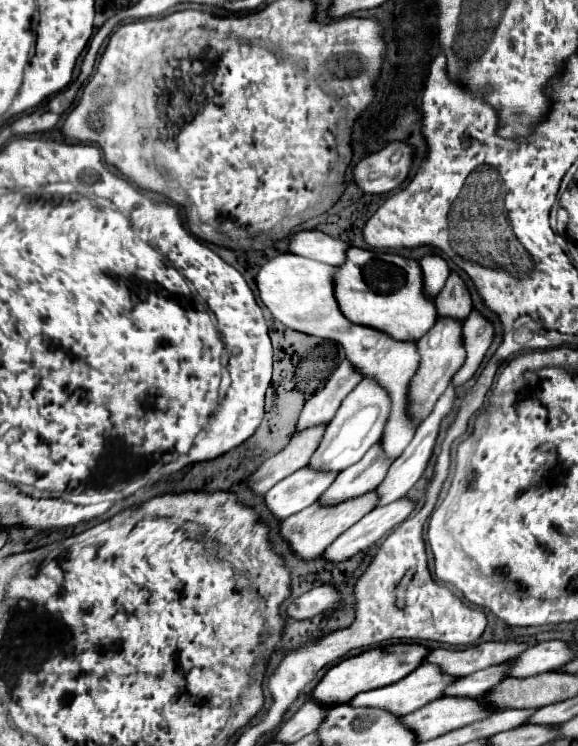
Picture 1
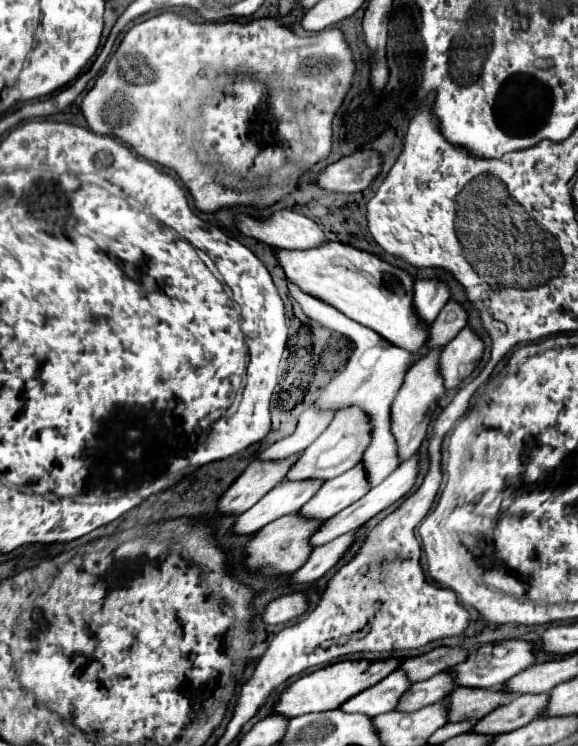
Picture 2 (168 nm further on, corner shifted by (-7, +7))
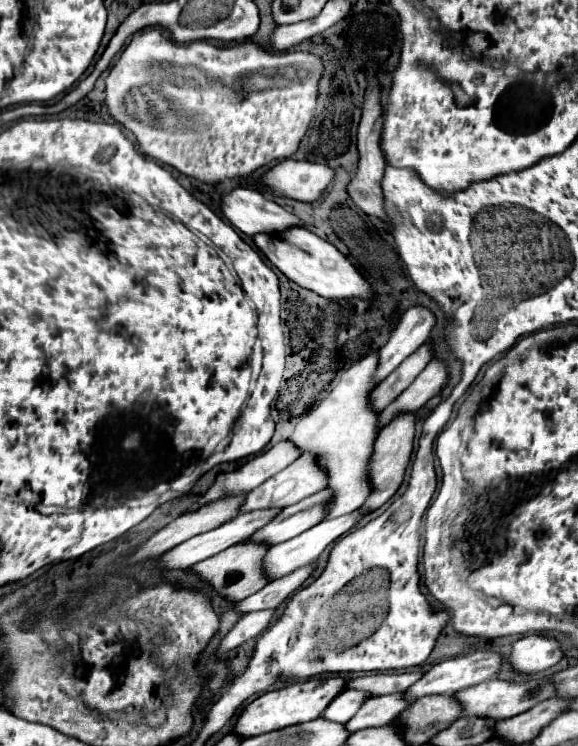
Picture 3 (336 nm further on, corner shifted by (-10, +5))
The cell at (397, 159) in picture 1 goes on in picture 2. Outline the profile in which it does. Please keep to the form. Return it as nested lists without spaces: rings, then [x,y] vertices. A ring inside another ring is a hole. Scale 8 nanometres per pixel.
[[[358,149],[354,155],[342,157],[338,163],[328,165],[326,171],[320,173],[318,185],[322,189],[336,191],[336,193],[360,193],[372,185],[372,181],[380,175],[380,171],[382,171],[382,155],[374,149]]]

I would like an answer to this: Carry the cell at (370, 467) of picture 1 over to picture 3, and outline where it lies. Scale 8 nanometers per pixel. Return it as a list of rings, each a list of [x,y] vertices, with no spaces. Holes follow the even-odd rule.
[[[319,491],[291,507],[285,507],[271,523],[267,523],[267,527],[255,531],[255,535],[247,537],[245,541],[271,547],[297,537],[299,533],[317,525],[323,519],[323,515],[327,515],[329,497],[329,491]]]

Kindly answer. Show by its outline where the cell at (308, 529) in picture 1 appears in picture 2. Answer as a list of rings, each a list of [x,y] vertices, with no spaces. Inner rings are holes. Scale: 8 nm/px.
[[[300,513],[284,515],[276,521],[272,521],[270,525],[262,527],[254,535],[254,539],[246,545],[246,551],[248,551],[246,563],[248,563],[248,567],[258,569],[266,575],[270,575],[270,573],[294,573],[312,555],[314,547],[312,547],[310,539],[312,539],[312,533],[316,533],[316,529],[320,529],[320,525],[324,525],[322,519],[308,519]]]

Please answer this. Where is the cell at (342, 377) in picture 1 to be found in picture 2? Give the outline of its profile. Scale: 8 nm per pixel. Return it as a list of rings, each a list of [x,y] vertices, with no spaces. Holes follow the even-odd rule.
[[[310,405],[300,415],[296,431],[290,437],[272,443],[266,451],[262,451],[258,455],[258,459],[282,459],[282,457],[288,457],[292,453],[304,451],[328,427],[332,417],[334,417],[334,413],[320,413],[320,409],[316,409],[316,405]]]

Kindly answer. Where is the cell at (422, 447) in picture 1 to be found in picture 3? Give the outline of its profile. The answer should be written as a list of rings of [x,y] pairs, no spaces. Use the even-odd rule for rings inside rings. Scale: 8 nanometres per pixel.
[[[357,509],[357,511],[353,511],[353,513],[347,513],[347,515],[339,517],[339,519],[331,519],[331,521],[319,523],[319,525],[307,529],[305,533],[301,533],[301,535],[289,539],[289,541],[285,541],[285,543],[279,543],[279,545],[269,547],[269,551],[267,551],[267,555],[263,557],[263,563],[261,563],[267,581],[279,579],[279,577],[283,577],[283,575],[287,575],[287,573],[299,569],[299,567],[305,567],[305,565],[313,563],[313,561],[323,553],[323,549],[325,549],[327,545],[335,543],[339,537],[343,537],[345,533],[349,533],[349,531],[359,523],[359,519],[361,519],[363,515],[365,515],[365,513],[363,513],[361,509]]]

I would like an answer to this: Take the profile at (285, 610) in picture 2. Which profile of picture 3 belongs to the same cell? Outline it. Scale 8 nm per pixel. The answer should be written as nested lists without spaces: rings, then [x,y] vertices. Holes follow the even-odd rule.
[[[265,609],[265,611],[255,611],[255,613],[247,613],[243,615],[237,625],[221,639],[221,645],[217,649],[217,653],[223,653],[223,651],[229,651],[229,649],[235,649],[239,647],[243,641],[249,641],[249,639],[255,639],[259,637],[267,625],[271,623],[273,619],[273,609]]]

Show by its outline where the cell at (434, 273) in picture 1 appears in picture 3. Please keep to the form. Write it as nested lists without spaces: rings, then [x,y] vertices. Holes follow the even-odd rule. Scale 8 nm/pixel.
[[[411,307],[393,329],[389,341],[379,349],[379,363],[375,383],[381,383],[395,367],[401,365],[413,351],[417,351],[429,337],[435,325],[435,315],[423,307]]]

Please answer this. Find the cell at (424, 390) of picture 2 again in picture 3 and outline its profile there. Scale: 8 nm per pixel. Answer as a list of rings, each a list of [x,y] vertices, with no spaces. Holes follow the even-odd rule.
[[[403,413],[395,417],[385,429],[381,429],[373,445],[369,465],[367,465],[367,481],[371,485],[371,495],[367,497],[367,503],[363,503],[361,509],[365,511],[379,509],[383,503],[387,503],[395,495],[395,491],[399,489],[403,481],[403,473],[405,473],[405,467],[413,451],[413,437],[415,437],[415,413]]]

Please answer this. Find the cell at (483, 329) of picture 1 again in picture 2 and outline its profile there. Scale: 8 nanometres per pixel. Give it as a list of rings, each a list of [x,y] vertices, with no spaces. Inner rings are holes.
[[[464,327],[440,355],[440,371],[444,375],[446,387],[458,387],[476,369],[484,355],[484,341],[472,327]]]

